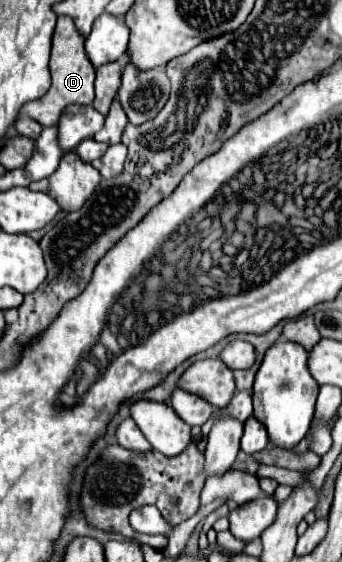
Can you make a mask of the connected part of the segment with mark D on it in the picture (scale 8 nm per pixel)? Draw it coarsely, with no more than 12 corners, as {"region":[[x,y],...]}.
{"region":[[58,17],[52,85],[22,111],[42,127],[66,105],[94,101],[94,67],[84,39]]}

